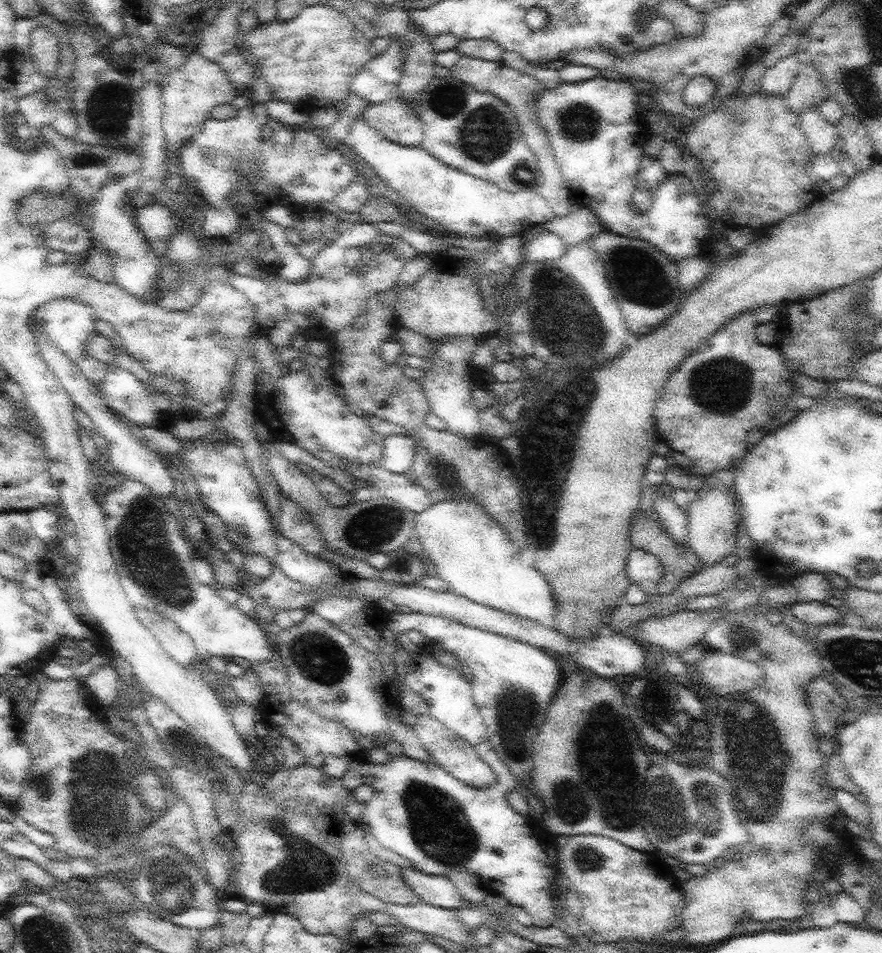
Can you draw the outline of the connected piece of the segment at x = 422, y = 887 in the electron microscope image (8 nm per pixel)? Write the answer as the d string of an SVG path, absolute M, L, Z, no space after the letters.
M401 867L401 873L405 884L422 902L445 909L458 909L465 901L459 888L448 876L426 874L412 867Z

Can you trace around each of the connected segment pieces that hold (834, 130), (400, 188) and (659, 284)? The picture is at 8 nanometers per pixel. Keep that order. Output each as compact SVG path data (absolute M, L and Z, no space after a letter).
M819 106L801 112L800 116L802 130L815 157L832 154L841 138L837 125L820 114Z
M363 112L351 124L344 144L374 168L388 187L411 204L414 212L425 216L442 234L499 241L512 235L528 235L542 223L555 217L553 208L537 189L518 192L502 190L489 180L476 178L442 163L420 147L404 147L388 140L365 121Z
M602 231L590 241L605 266L614 300L624 313L628 330L635 337L652 332L679 309L684 294L678 284L679 268L661 250L646 240L608 231Z

